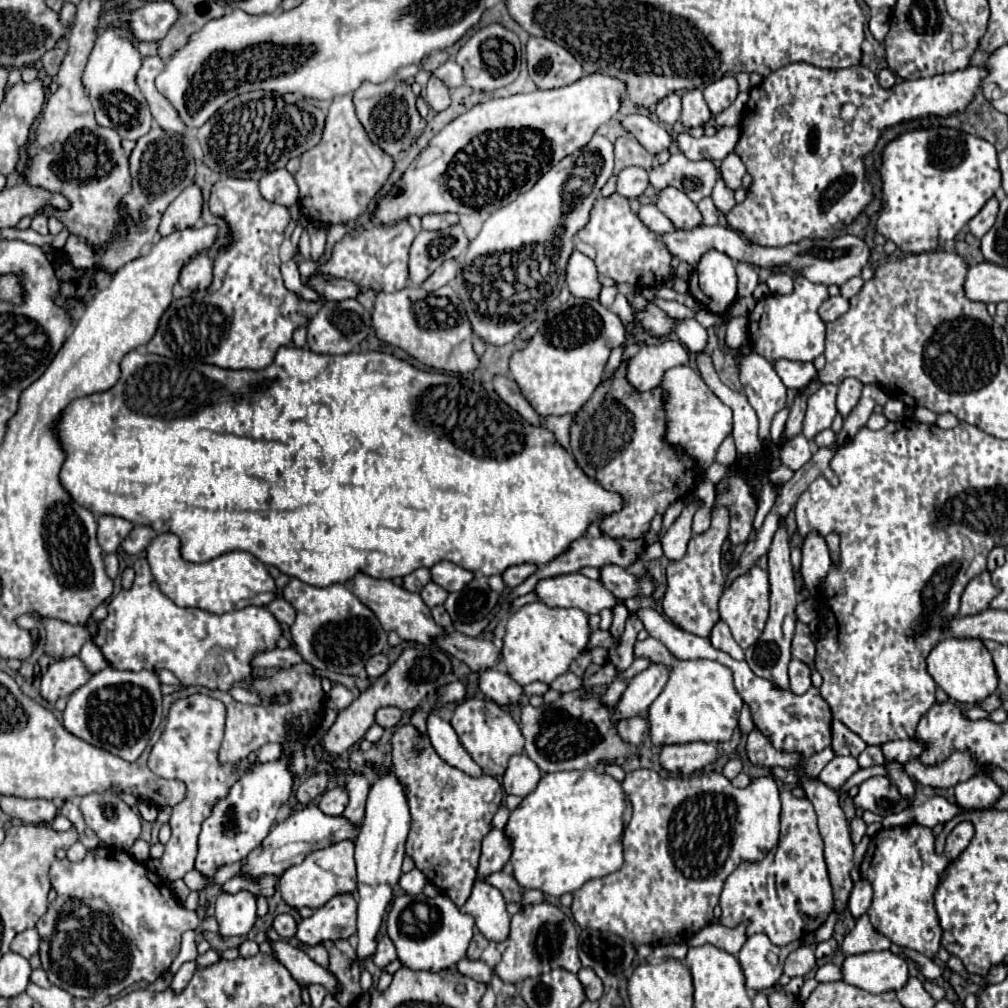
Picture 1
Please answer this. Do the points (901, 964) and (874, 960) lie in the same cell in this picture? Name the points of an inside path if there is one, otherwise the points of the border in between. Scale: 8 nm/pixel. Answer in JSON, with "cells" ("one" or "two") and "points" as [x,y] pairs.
{"cells":"one","points":[[889,968]]}

